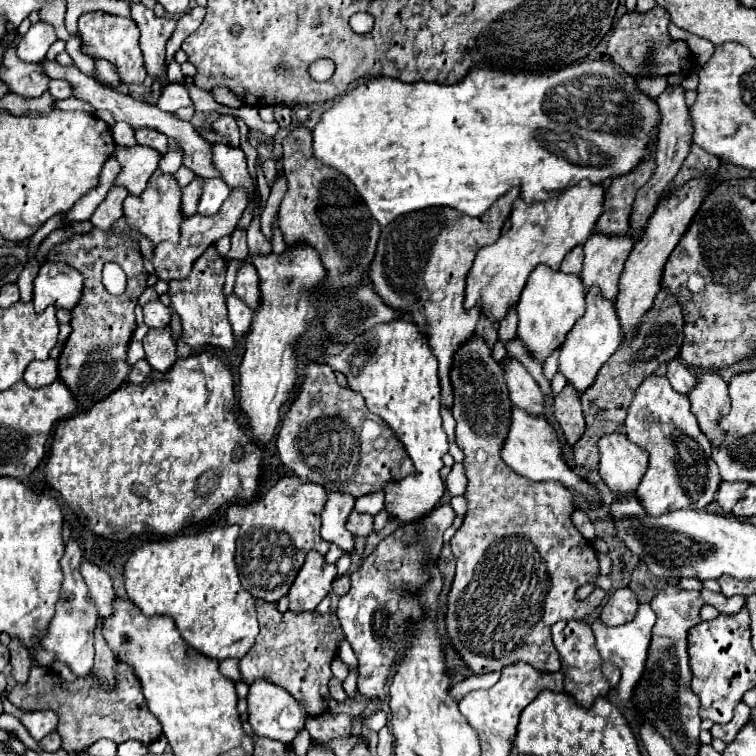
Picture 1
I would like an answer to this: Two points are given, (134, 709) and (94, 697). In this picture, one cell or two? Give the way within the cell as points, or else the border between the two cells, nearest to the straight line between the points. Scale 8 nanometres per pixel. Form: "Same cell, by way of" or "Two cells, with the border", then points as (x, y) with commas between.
Same cell, by way of (116, 706)

